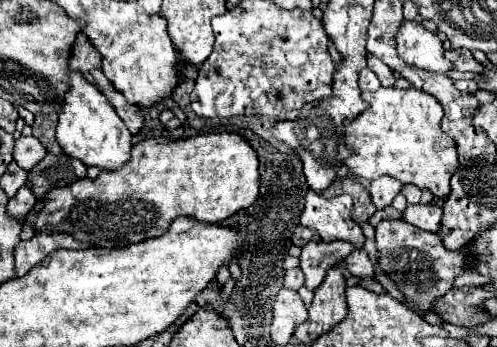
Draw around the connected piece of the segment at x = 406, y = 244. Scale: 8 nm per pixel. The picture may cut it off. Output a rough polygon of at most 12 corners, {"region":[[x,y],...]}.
{"region":[[405,220],[375,232],[381,268],[429,312],[469,254]]}

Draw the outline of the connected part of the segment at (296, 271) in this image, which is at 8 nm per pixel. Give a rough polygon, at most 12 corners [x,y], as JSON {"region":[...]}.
{"region":[[301,268],[285,270],[285,288],[303,286]]}

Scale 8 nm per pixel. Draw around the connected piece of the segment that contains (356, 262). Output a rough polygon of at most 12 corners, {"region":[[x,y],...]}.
{"region":[[353,250],[347,268],[353,276],[373,278],[365,250]]}

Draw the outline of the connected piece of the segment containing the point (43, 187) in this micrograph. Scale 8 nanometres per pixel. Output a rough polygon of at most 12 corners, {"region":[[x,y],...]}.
{"region":[[45,154],[29,172],[33,194],[85,178],[87,166],[67,154]]}

